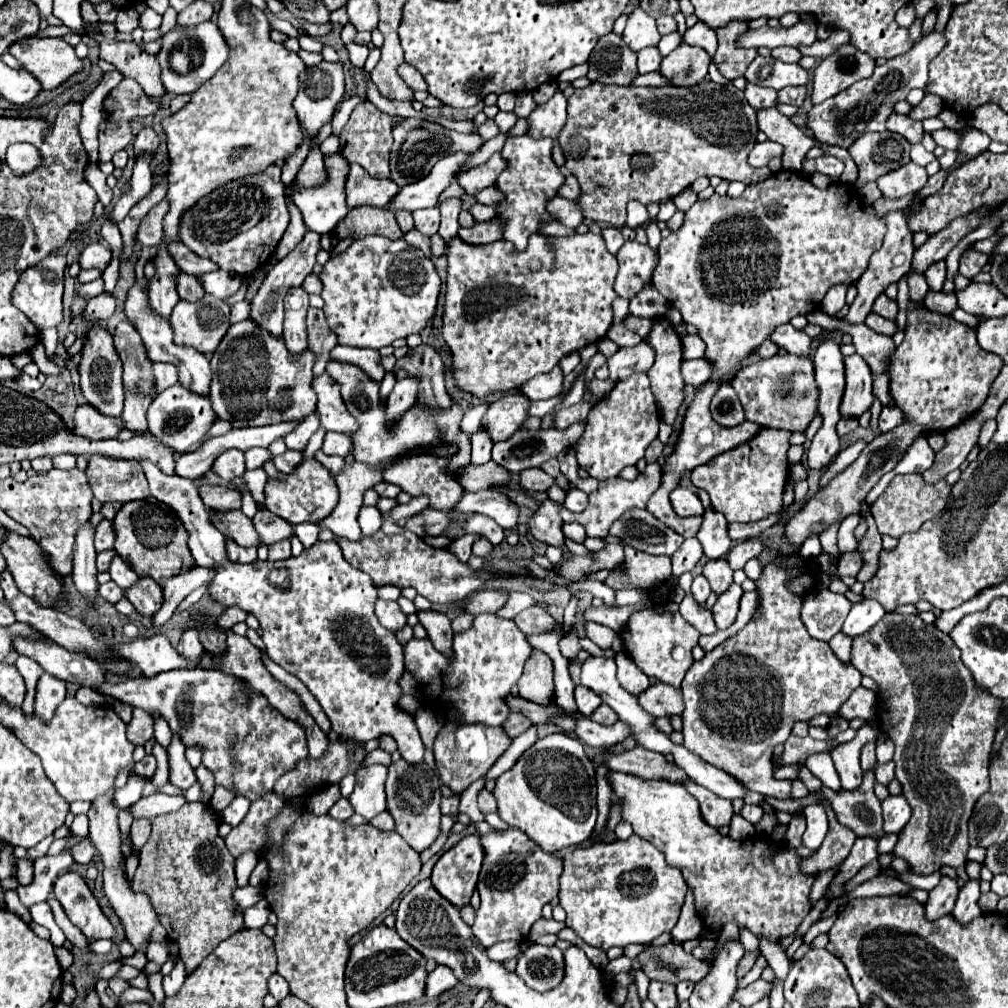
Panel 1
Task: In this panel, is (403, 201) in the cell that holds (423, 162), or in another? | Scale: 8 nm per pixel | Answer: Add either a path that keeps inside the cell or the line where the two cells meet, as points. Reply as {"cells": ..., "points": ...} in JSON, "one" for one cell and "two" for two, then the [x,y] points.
{"cells":"two","points":[[400,188],[405,187],[405,185],[421,182],[421,179],[424,179],[433,170],[435,163],[438,163],[446,156],[454,154],[469,155]]}

